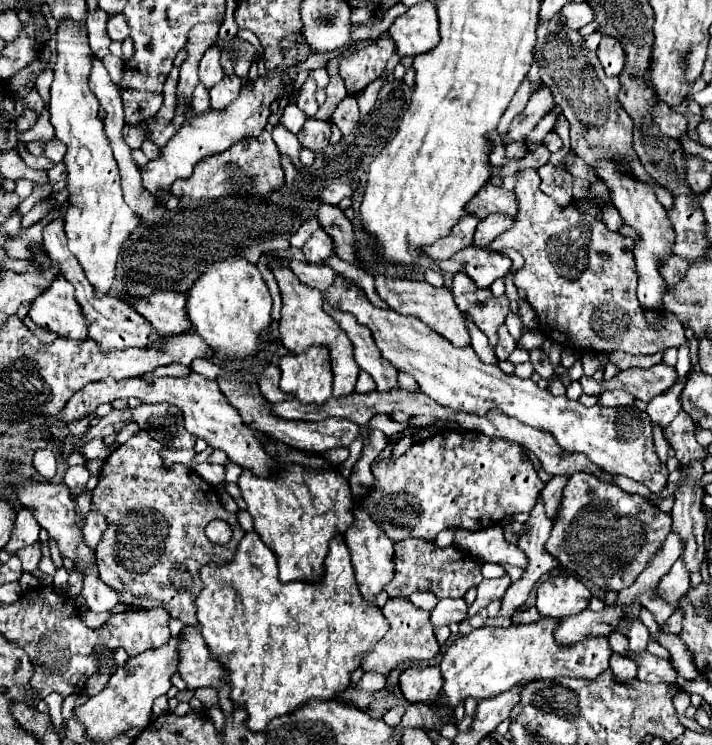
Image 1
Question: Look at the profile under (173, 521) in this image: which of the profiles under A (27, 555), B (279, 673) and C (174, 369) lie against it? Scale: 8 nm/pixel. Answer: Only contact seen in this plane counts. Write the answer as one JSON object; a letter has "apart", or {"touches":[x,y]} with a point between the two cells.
{"A":"apart","B":{"touches":[212,565]},"C":"apart"}

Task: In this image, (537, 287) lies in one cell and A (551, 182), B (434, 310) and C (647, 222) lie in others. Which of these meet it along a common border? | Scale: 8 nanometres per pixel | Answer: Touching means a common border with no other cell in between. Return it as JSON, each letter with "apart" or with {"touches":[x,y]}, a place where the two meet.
{"A":{"touches":[547,194]},"B":"apart","C":{"touches":[639,301]}}

